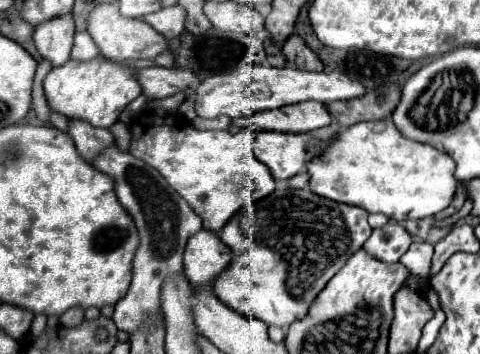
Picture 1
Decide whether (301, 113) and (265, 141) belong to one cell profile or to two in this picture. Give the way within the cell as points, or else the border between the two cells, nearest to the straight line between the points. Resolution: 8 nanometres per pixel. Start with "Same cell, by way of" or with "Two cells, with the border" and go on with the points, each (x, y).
Two cells, with the border (262, 132), (278, 131), (284, 134), (303, 134), (304, 132), (311, 132), (312, 130), (322, 129), (326, 126), (331, 125)

